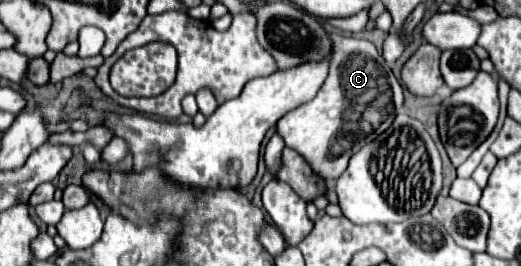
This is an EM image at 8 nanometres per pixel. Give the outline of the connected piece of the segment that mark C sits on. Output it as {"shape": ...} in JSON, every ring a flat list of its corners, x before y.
{"shape":[[328,29,328,33,332,35,334,49,324,85,312,101,286,113,276,123,276,131,284,137,286,147,298,151,318,175,336,181,350,157,384,133,392,125,396,113,390,89,392,77,388,77,386,61,376,47,366,39,346,37,338,29]]}

